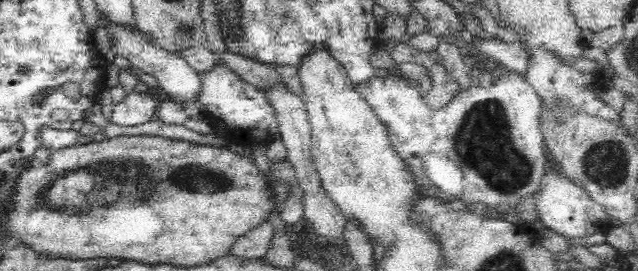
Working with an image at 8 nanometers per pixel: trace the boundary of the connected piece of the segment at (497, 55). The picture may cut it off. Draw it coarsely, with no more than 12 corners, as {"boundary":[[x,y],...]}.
{"boundary":[[477,39],[481,56],[525,75],[530,51],[505,41]]}

